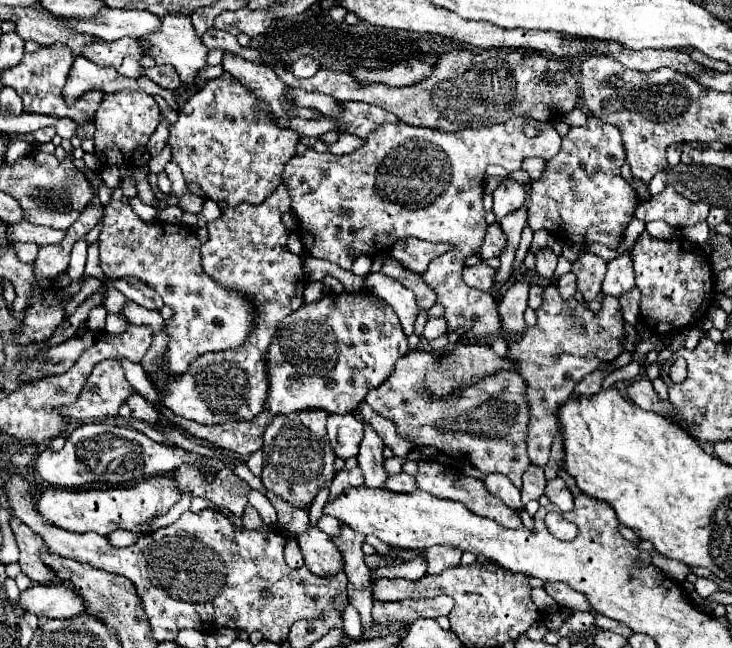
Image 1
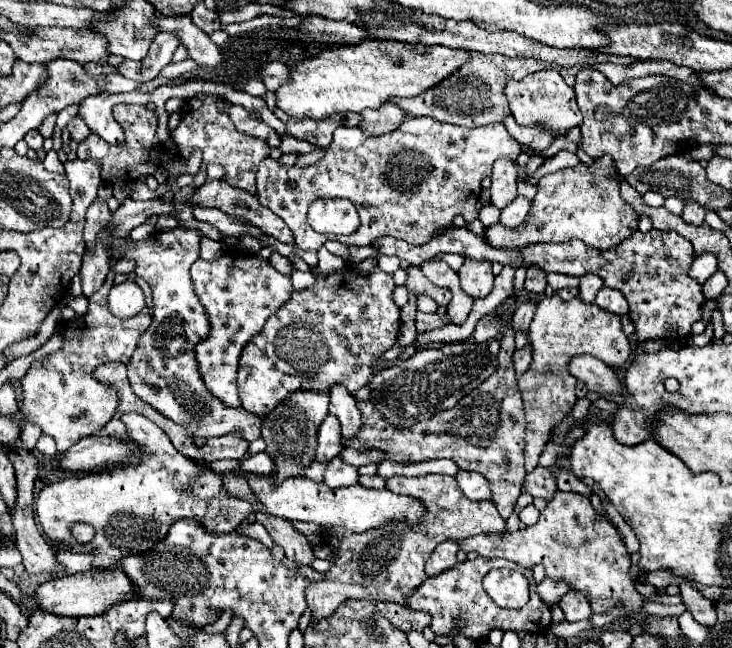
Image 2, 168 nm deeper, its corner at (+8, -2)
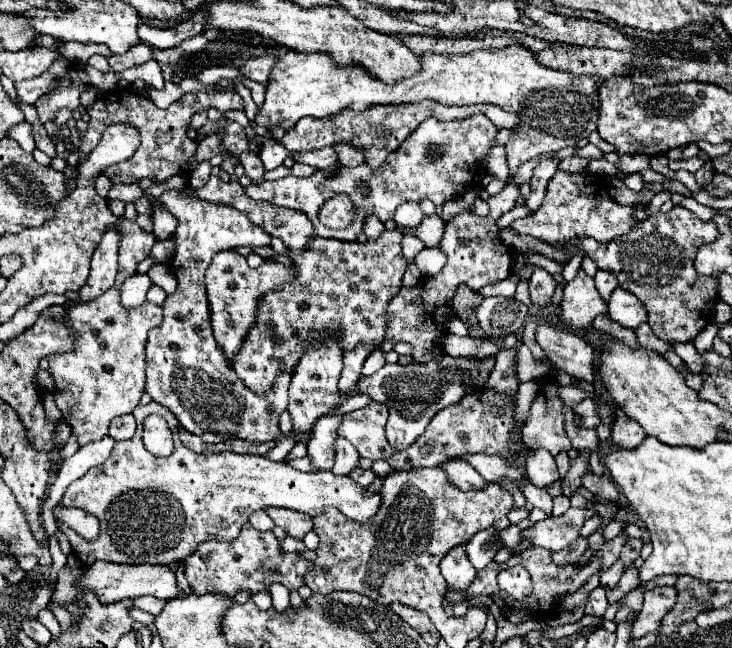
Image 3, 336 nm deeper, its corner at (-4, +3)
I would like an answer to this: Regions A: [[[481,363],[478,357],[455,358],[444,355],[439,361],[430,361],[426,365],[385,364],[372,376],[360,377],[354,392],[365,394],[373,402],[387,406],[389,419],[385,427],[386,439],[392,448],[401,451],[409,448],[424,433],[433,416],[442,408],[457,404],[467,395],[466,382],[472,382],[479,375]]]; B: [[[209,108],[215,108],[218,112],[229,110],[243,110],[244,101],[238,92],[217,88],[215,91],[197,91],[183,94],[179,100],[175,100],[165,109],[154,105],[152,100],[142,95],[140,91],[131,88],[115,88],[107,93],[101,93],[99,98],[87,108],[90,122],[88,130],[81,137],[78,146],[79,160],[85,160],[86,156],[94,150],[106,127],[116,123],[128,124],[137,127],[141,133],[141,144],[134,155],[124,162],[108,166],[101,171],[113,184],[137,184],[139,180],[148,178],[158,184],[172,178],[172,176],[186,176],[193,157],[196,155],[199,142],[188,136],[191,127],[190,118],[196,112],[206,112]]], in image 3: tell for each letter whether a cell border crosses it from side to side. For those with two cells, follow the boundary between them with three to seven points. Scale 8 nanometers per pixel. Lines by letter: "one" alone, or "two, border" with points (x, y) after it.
A: one
B: one

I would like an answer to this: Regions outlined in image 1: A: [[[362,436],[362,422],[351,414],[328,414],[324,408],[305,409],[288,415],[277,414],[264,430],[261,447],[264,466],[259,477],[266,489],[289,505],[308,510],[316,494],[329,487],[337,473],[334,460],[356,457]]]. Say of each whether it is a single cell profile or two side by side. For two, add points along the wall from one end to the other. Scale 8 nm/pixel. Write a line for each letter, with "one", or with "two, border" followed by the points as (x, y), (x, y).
A: two, border (329, 414), (326, 417), (326, 435), (329, 445), (337, 457)

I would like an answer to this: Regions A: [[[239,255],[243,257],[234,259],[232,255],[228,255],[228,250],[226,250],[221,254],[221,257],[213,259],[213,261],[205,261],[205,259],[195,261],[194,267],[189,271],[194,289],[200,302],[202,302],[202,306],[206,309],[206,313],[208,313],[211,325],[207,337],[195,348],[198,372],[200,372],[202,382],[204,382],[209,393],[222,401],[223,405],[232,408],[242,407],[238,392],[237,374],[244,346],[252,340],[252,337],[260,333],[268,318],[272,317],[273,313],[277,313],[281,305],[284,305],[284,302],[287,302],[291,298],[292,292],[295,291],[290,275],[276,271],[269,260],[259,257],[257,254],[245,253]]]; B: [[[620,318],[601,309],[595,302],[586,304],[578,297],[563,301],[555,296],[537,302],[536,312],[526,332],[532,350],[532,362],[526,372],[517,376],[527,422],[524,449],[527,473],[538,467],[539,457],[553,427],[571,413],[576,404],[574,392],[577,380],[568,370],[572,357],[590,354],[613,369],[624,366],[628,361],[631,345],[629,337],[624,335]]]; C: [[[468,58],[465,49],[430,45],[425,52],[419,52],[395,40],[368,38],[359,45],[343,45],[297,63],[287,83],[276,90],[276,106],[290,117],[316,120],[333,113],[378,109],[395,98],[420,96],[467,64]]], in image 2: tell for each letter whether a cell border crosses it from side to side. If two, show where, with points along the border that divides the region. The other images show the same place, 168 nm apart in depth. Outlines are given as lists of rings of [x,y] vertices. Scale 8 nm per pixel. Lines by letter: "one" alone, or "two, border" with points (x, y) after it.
A: one
B: one
C: one

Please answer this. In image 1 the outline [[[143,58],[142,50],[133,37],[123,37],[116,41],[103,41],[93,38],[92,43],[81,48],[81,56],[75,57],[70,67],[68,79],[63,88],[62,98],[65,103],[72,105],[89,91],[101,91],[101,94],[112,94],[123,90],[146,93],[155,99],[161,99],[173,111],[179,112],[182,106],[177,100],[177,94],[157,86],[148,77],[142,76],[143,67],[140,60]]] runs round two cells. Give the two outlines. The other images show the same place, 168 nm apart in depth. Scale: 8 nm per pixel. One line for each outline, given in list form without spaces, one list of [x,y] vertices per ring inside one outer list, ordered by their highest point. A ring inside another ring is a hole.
[[[123,37],[116,41],[93,38],[92,43],[81,48],[81,57],[89,59],[99,67],[111,67],[126,77],[141,77],[143,67],[140,60],[142,50],[133,37]]]
[[[75,57],[70,67],[68,79],[63,88],[62,98],[72,105],[89,91],[101,91],[101,94],[112,94],[123,90],[146,93],[155,99],[161,99],[173,111],[179,112],[182,106],[177,94],[157,86],[148,77],[126,77],[111,67],[99,67],[89,59]]]

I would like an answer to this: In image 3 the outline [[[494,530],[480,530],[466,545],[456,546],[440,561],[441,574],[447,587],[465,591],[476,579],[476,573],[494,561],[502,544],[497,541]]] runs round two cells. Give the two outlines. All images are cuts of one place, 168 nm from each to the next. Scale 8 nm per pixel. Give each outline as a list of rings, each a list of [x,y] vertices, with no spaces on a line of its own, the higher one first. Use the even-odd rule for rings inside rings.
[[[480,530],[466,543],[465,552],[476,571],[494,561],[496,552],[501,549],[502,544],[497,541],[496,535],[494,530]]]
[[[465,545],[456,546],[440,561],[441,574],[446,579],[447,587],[457,591],[465,591],[469,584],[476,579],[476,569],[468,560]]]

